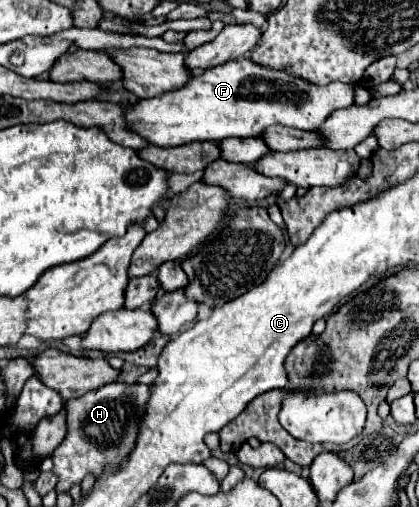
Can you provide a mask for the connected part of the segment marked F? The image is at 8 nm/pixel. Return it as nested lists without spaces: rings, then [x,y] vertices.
[[[229,60],[217,68],[189,80],[187,86],[175,92],[165,92],[155,98],[145,98],[133,104],[127,112],[127,124],[139,136],[155,146],[181,146],[185,142],[221,142],[225,138],[261,136],[273,124],[291,126],[299,130],[319,130],[321,124],[339,108],[353,104],[355,88],[361,82],[327,86],[309,84],[299,76],[289,76],[285,68],[265,68],[253,60]]]

